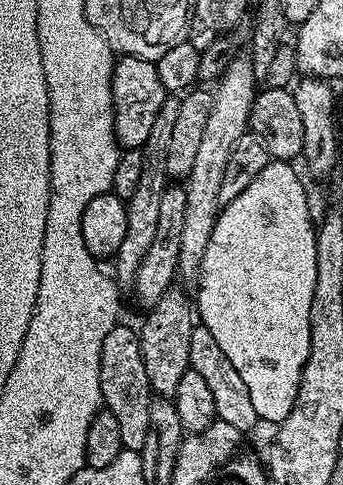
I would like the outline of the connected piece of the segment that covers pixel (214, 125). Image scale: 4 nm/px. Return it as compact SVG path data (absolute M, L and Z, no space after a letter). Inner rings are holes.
M239 54L234 57L231 64L227 66L213 89L212 110L208 114L208 123L204 126L204 135L200 142L200 151L196 154L196 162L192 165L189 176L185 177L184 187L186 190L186 205L184 206L184 226L180 226L180 258L178 259L178 276L181 279L197 281L204 262L204 254L210 249L212 230L218 221L220 211L220 182L224 182L224 170L232 158L232 154L238 151L238 144L243 136L247 135L250 127L250 111L254 105L254 97L260 86L260 77L254 73L254 67L249 55Z

